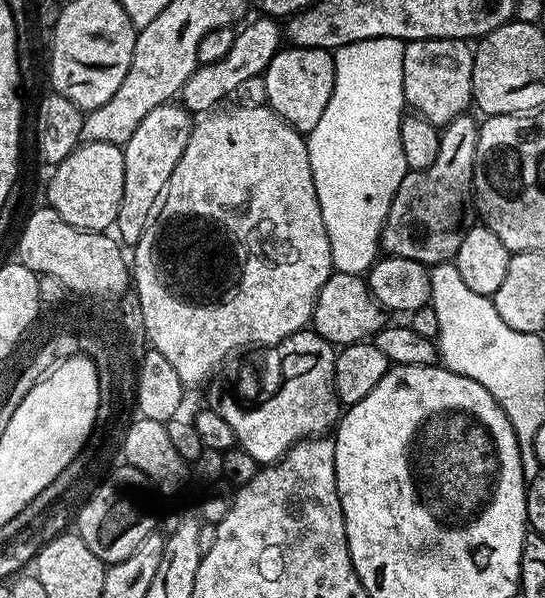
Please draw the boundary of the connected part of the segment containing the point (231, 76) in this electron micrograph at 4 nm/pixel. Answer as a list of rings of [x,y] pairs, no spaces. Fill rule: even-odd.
[[[258,18],[247,26],[243,32],[239,31],[232,42],[232,50],[220,58],[220,62],[211,64],[199,64],[198,68],[184,82],[180,93],[180,103],[182,107],[187,108],[191,114],[209,114],[219,107],[218,104],[225,96],[233,94],[237,88],[245,86],[249,80],[254,80],[265,73],[268,62],[283,47],[284,28],[277,19]]]

